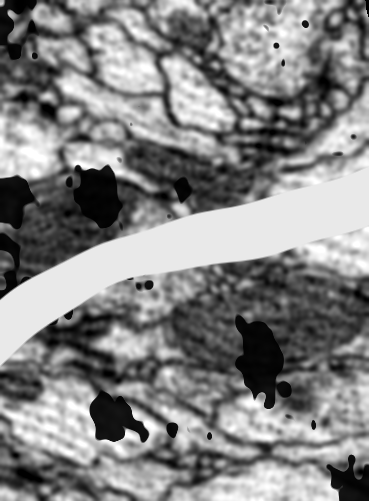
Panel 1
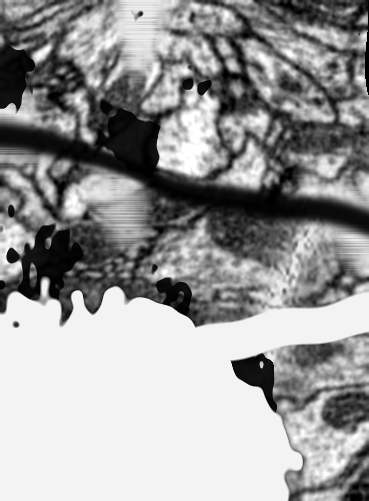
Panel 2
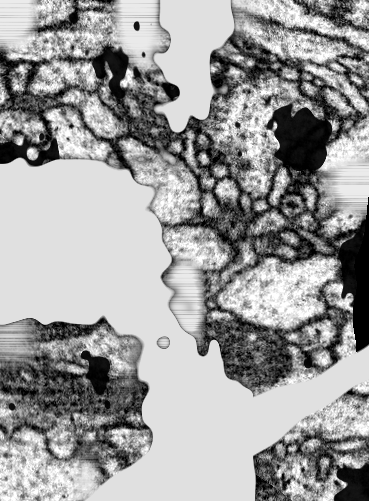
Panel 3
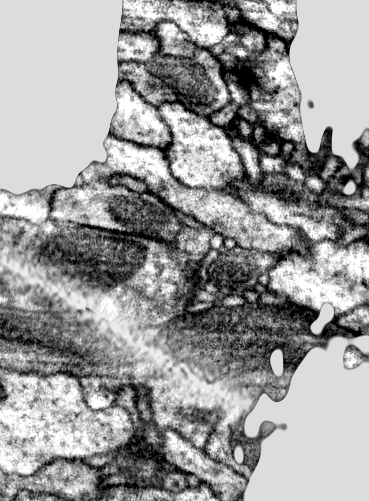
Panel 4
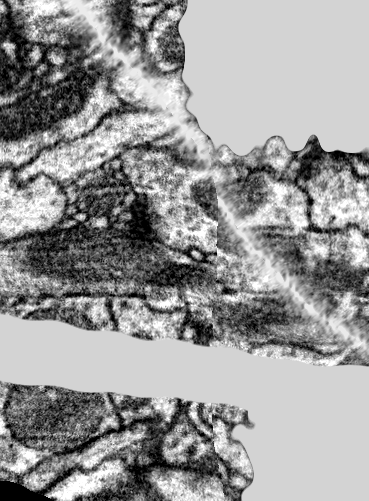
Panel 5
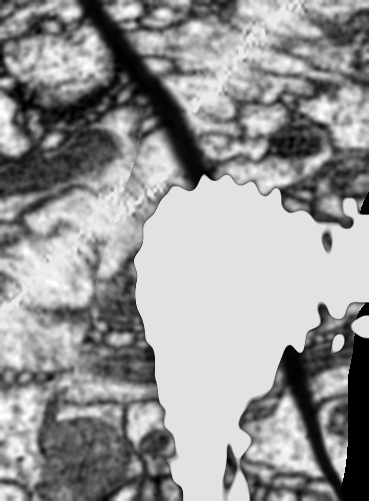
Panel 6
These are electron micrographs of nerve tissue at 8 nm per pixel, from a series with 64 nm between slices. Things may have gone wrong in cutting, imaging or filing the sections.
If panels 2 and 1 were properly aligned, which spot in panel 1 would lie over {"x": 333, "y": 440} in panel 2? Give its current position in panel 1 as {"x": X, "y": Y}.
{"x": 29, "y": 412}

